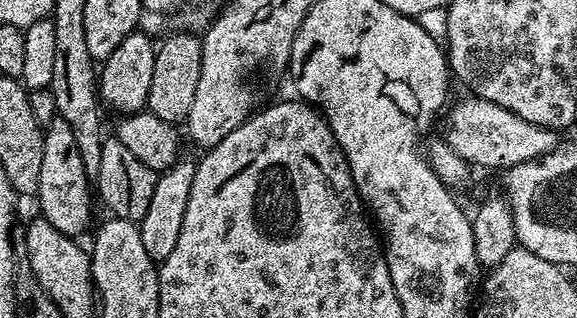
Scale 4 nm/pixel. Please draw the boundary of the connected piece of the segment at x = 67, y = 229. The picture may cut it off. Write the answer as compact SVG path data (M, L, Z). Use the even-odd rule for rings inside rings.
M56 116L51 124L44 126L44 130L43 167L39 167L39 191L35 201L36 204L41 204L40 216L44 217L47 223L51 223L55 231L77 239L93 217L95 197L91 192L91 179L85 173L83 159L79 159L75 135L71 135L71 127L67 127L65 120Z

